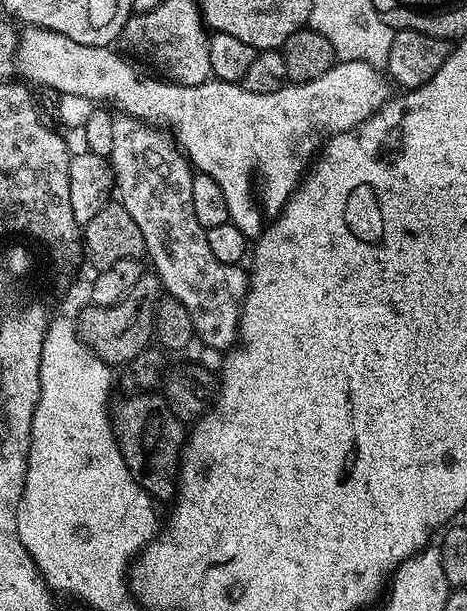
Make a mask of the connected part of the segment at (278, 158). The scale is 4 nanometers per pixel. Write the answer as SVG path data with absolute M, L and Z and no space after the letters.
M28 25L19 35L18 73L24 74L22 77L28 83L35 82L36 87L53 89L59 95L85 96L85 100L96 104L107 101L106 105L116 106L114 109L120 114L138 118L148 126L166 128L175 145L187 155L192 167L217 182L225 196L225 204L229 204L229 221L241 228L248 240L258 238L267 229L269 220L276 218L285 208L323 143L334 134L349 132L354 126L369 120L369 116L376 114L393 94L384 71L364 62L336 61L324 74L317 76L317 80L288 84L277 92L262 94L249 92L238 82L208 80L182 86L172 80L158 82L155 78L142 78L121 55L113 51L111 46L77 44L59 32Z

